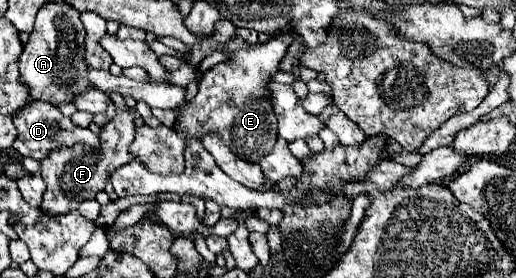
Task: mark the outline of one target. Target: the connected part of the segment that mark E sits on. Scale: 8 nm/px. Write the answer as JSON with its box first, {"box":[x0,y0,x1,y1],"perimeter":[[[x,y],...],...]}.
{"box":[181,34,291,162],"perimeter":[[[291,34],[275,36],[273,40],[241,50],[233,54],[233,58],[207,70],[199,82],[197,96],[181,114],[181,128],[195,138],[201,138],[207,132],[217,132],[237,156],[249,162],[259,162],[261,156],[269,154],[277,140],[277,118],[267,100],[269,92],[263,86],[269,84],[269,74],[279,70],[279,62],[291,40]]]}

